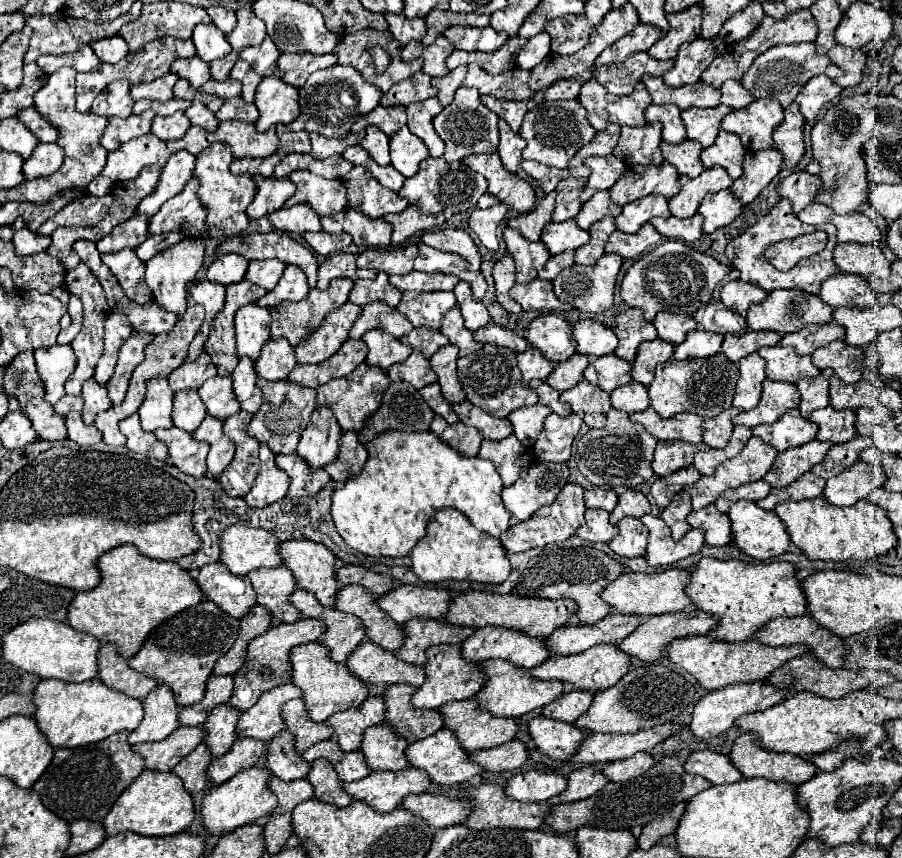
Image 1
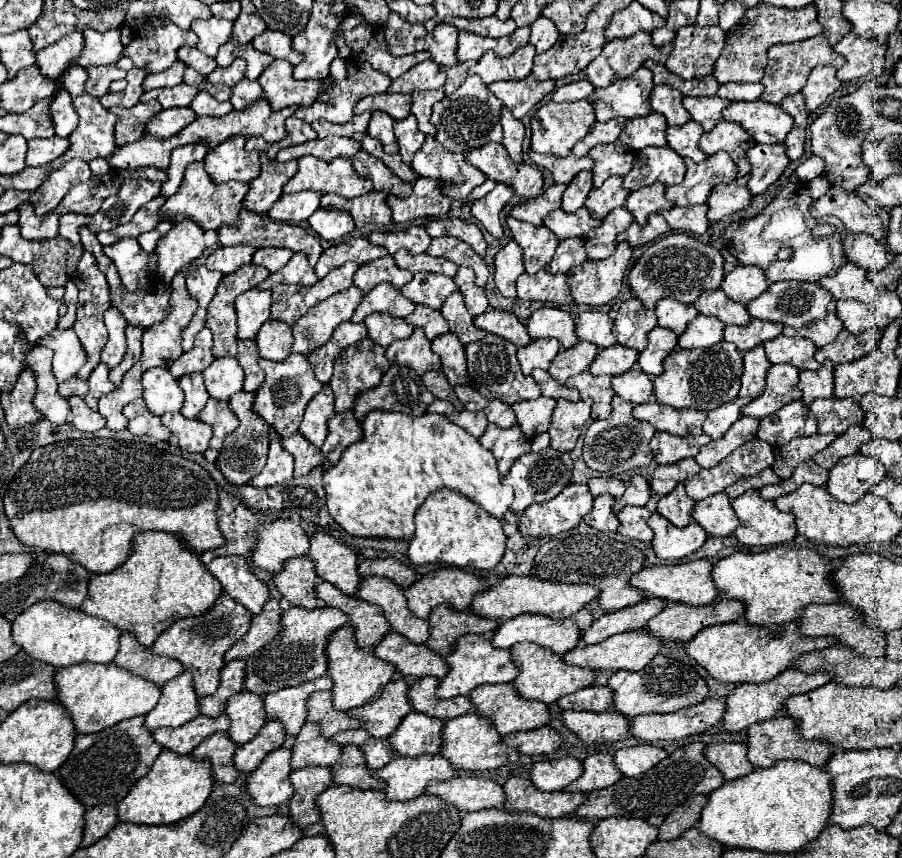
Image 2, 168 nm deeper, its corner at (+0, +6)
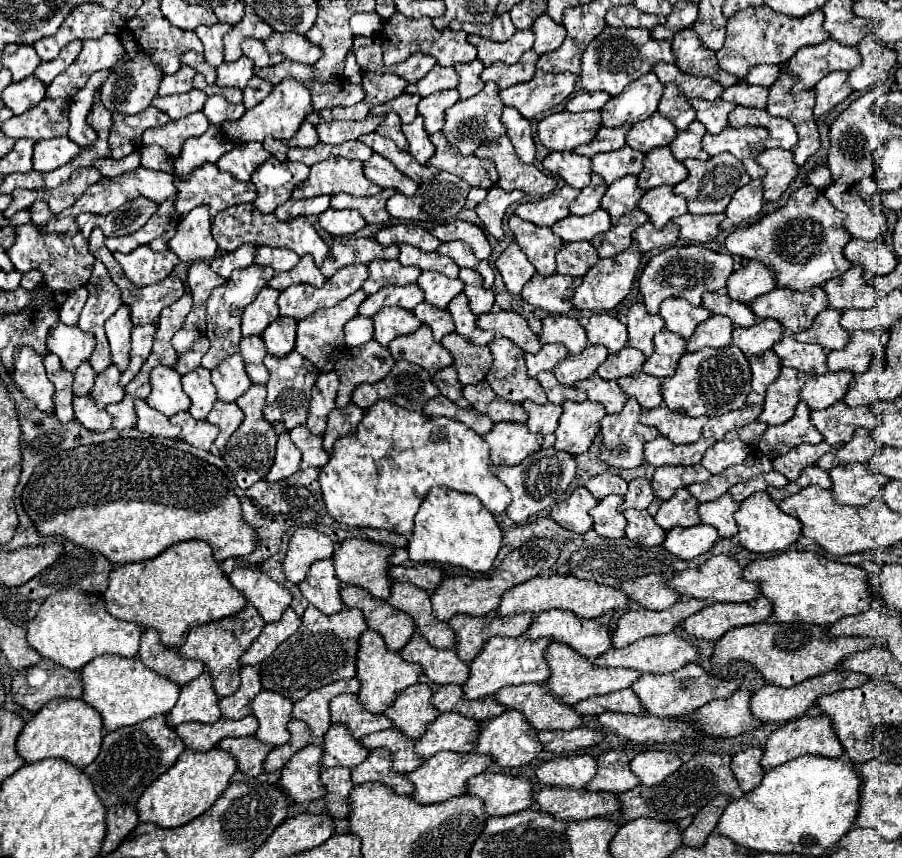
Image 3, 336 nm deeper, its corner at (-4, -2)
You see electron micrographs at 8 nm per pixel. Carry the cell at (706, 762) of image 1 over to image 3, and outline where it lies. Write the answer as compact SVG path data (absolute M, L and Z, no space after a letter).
M747 748L731 756L731 770L743 792L751 792L755 786L759 786L763 778L763 768L759 764L761 756L763 752L759 748Z

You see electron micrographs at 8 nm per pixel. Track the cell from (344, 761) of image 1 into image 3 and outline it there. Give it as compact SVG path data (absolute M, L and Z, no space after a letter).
M389 728L383 732L373 732L365 738L361 738L361 744L369 750L373 748L387 748L391 752L391 768L395 768L395 772L411 772L417 766L421 766L423 758L419 758L415 754L415 740L405 738L399 730Z

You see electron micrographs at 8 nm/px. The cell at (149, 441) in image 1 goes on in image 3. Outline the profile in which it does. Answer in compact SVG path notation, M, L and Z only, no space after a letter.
M135 400L135 412L137 412L137 430L151 434L151 436L163 436L163 438L177 438L181 428L173 426L169 418L157 410L153 410L145 400Z

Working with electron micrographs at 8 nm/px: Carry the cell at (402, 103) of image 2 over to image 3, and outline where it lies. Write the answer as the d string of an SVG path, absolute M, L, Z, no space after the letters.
M401 94L385 104L379 104L375 106L369 114L377 116L377 114L389 114L389 112L397 112L399 118L401 118L401 124L411 124L417 116L417 102L419 102L419 96L411 96L411 94Z

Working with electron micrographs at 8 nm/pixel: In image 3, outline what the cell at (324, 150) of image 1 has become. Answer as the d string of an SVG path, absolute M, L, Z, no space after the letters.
M367 116L361 122L323 122L317 126L319 140L327 144L341 144L347 140L357 140L361 134L375 132L385 116Z

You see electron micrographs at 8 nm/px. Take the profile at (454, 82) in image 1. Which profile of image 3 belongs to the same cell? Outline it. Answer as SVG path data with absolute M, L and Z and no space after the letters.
M473 60L471 64L457 64L455 70L459 74L459 86L457 86L457 92L461 96L461 100L467 100L469 96L475 96L481 88L483 88L483 82L479 78L479 74L483 72L483 64L479 60Z

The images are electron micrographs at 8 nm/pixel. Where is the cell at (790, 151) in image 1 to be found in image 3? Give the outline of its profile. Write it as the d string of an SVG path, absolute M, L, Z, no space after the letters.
M781 70L775 84L769 88L769 100L767 100L767 112L777 114L781 118L787 118L797 134L799 142L793 150L795 164L803 166L805 160L819 150L819 134L813 120L813 104L815 104L815 92L807 90L803 94L789 94L789 88L793 86L793 76L789 76L785 70Z

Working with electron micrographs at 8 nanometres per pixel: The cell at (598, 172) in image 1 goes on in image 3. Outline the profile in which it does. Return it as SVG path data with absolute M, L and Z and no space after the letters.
M623 146L617 152L607 152L607 154L595 154L591 158L593 162L593 172L599 174L607 184L613 184L621 176L637 176L643 170L643 158L645 154Z

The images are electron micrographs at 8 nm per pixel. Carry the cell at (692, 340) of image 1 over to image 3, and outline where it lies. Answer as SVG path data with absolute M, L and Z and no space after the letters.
M711 316L687 340L687 352L697 352L701 348L725 348L731 344L731 332L733 324L729 318Z

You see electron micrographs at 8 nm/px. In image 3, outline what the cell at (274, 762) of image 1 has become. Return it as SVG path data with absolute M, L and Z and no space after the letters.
M333 724L323 738L323 758L321 764L329 766L345 766L355 768L367 758L369 750L363 748L345 726Z

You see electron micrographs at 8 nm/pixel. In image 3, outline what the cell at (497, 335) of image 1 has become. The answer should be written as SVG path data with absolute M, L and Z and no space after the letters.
M489 312L477 318L481 330L493 330L497 336L509 338L523 352L537 352L541 348L539 338L529 330L527 320L515 312Z

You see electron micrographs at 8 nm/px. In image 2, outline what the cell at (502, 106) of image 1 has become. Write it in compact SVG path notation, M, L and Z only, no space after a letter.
M533 74L523 80L503 80L489 84L489 90L511 110L515 118L531 112L547 94L555 90L555 80L537 80Z

